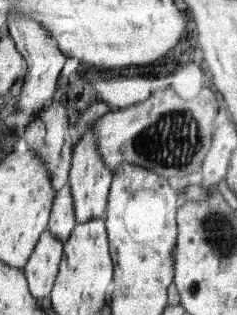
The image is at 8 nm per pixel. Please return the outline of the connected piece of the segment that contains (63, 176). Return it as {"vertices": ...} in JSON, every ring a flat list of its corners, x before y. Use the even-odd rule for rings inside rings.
{"vertices":[[52,103,39,113,34,112,29,115,31,121,25,130,29,148,35,150,38,156,47,164,49,173,53,176,53,185,57,192,69,183,71,166,73,163,73,147,75,141,70,128,70,116,68,108,64,104]]}

